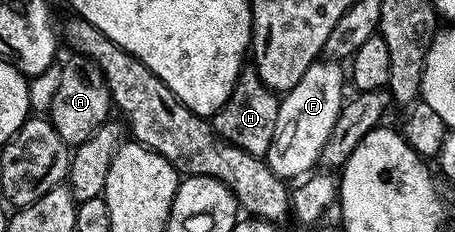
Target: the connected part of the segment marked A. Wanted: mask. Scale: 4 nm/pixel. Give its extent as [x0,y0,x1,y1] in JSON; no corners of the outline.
[49,54,113,146]

